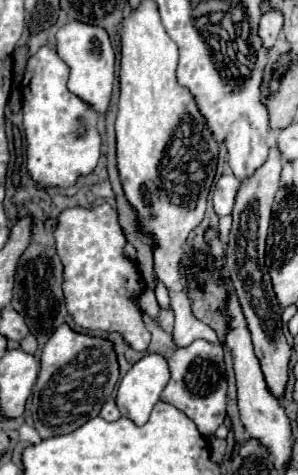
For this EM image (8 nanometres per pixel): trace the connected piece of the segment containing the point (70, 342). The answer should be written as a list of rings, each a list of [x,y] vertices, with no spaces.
[[[68,324],[58,326],[42,348],[42,366],[36,382],[40,404],[30,406],[40,438],[74,432],[90,418],[98,416],[102,404],[112,396],[118,378],[116,350],[110,340],[76,332]]]

